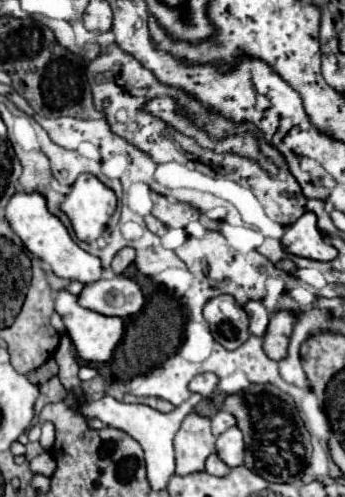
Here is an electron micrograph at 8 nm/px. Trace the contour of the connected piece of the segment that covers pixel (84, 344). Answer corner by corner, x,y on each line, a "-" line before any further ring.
61,289
55,297
55,311
61,315
61,319
67,327
67,333
69,333
81,359
85,359
85,361
107,361
113,355
113,349
117,347
119,339
123,337
123,319
99,315
97,311
85,309
75,301
75,297
77,295
69,293
67,289

